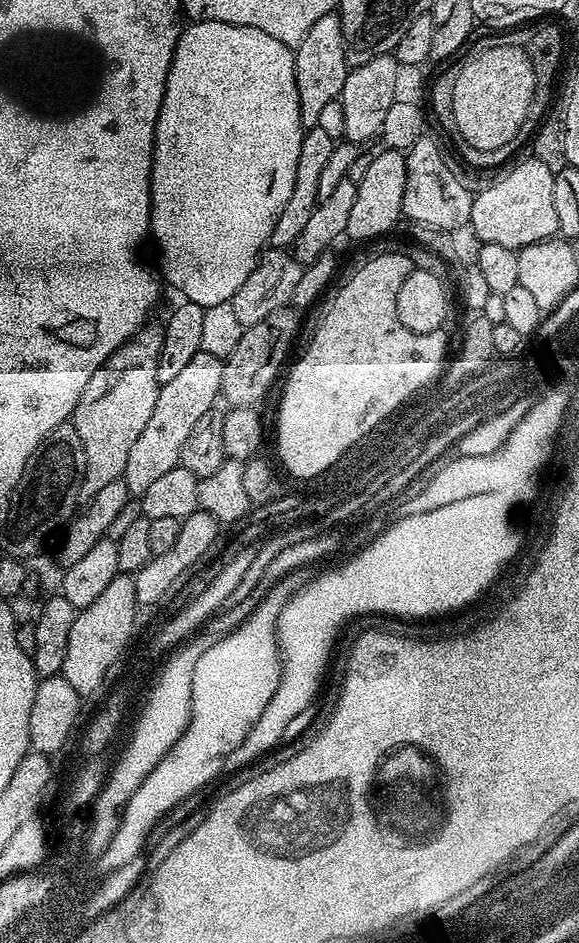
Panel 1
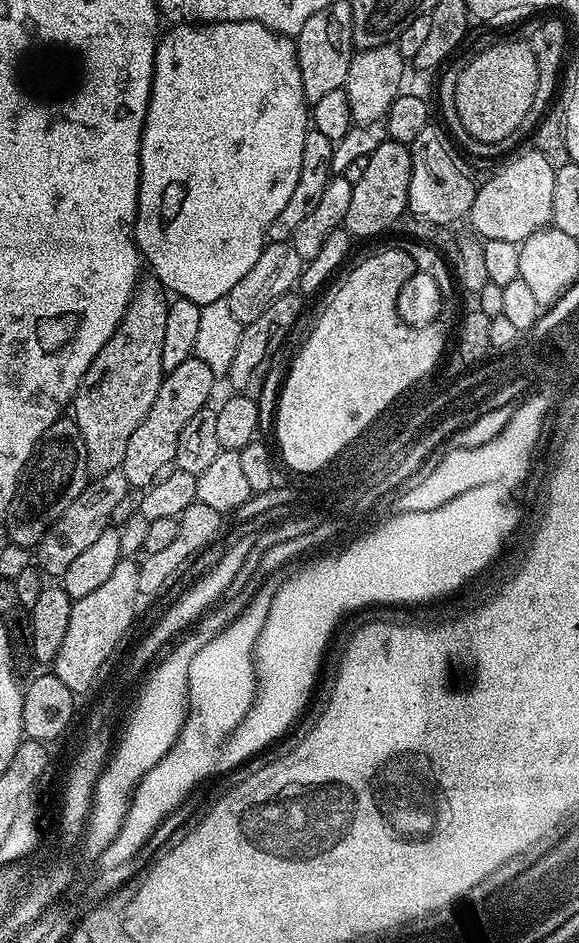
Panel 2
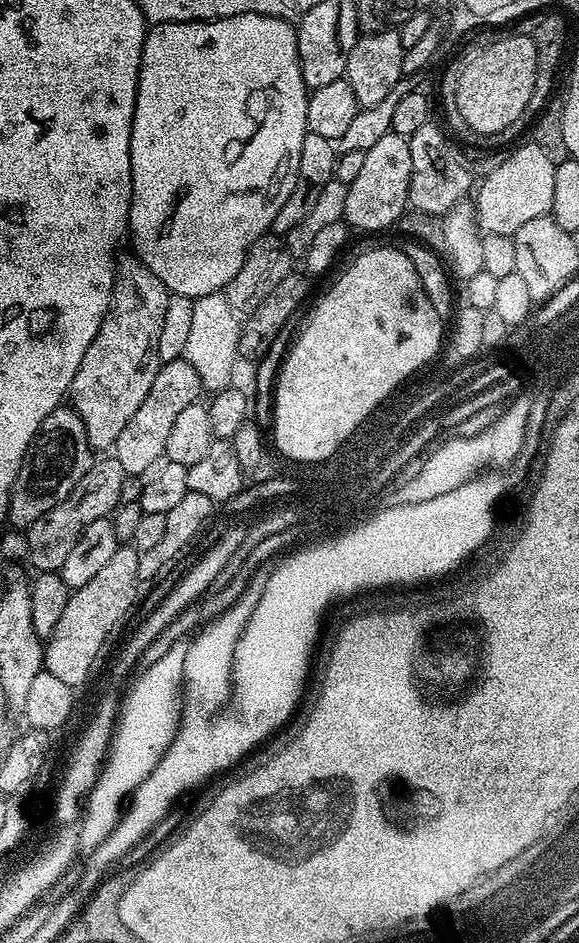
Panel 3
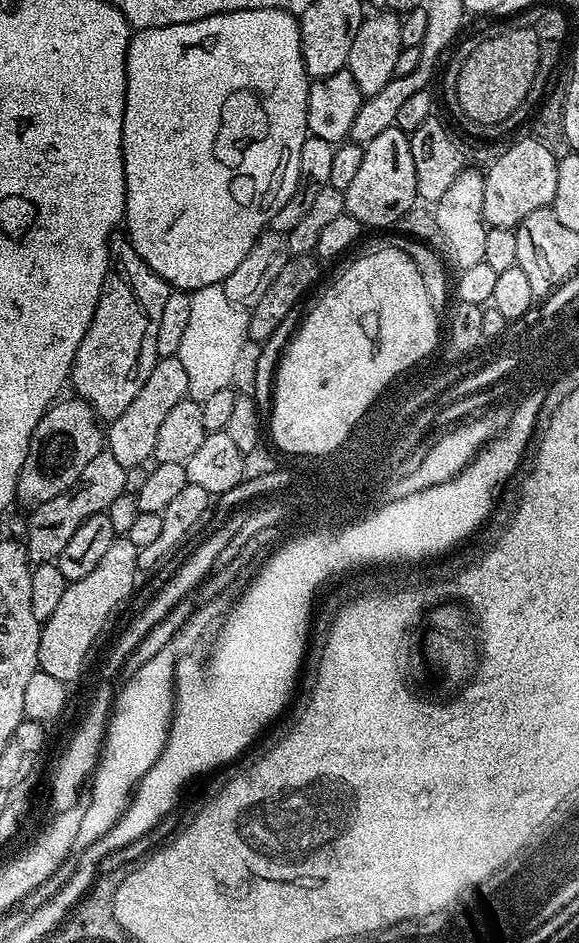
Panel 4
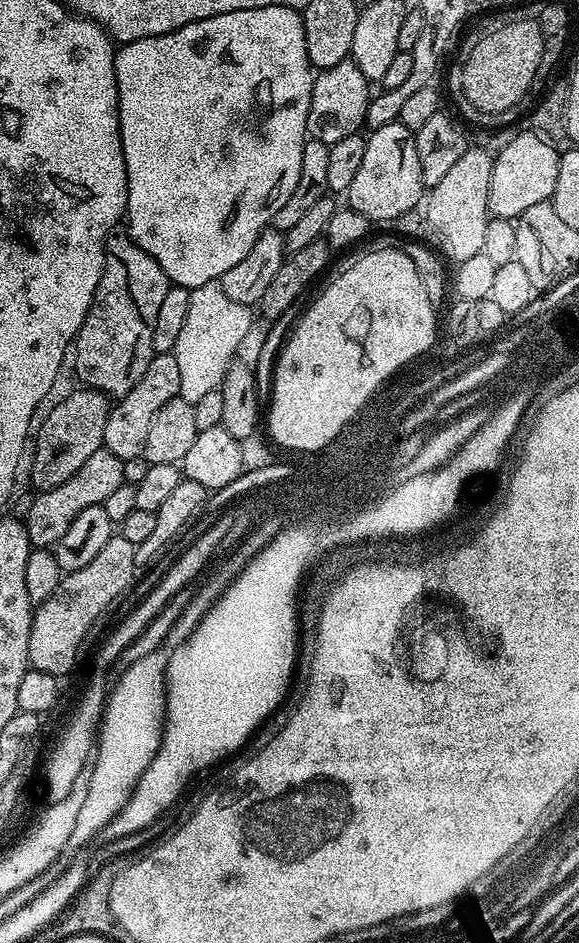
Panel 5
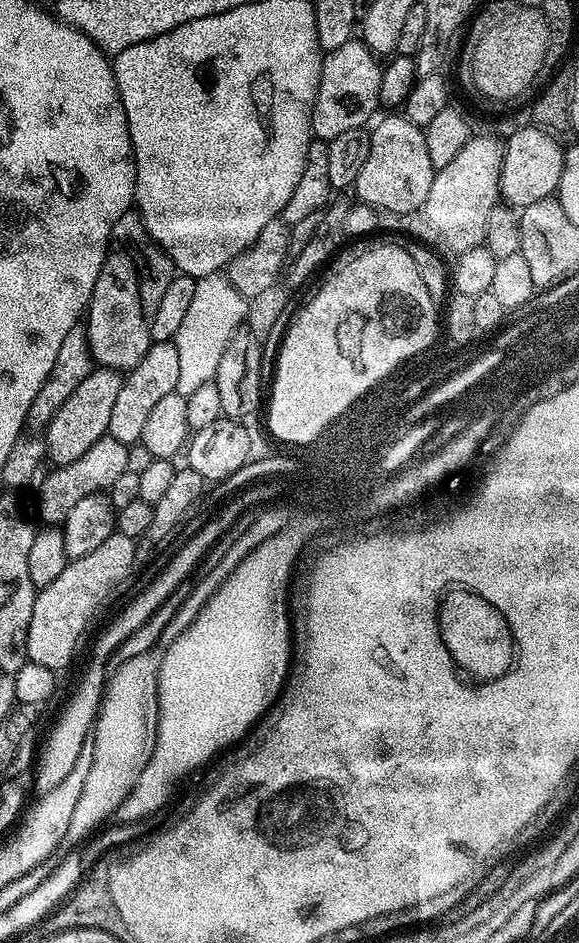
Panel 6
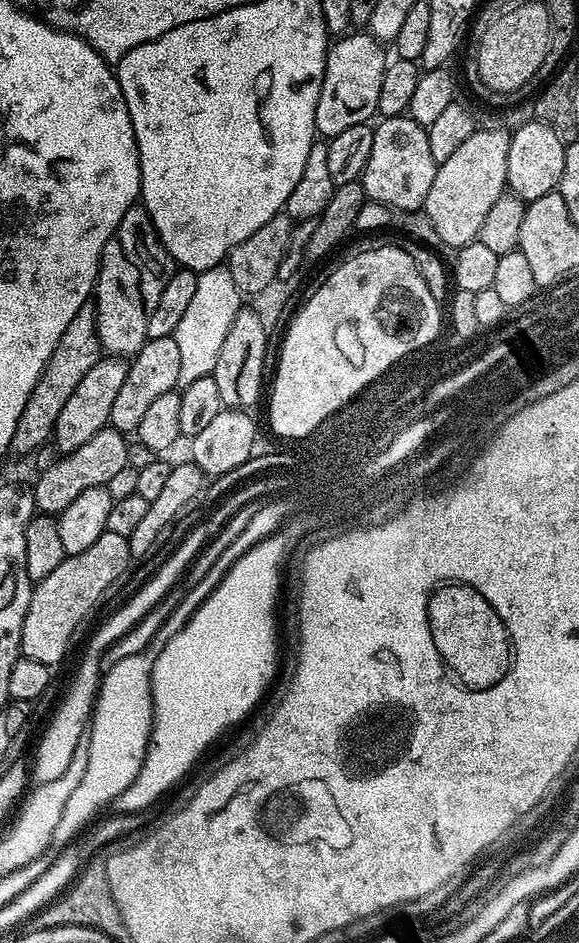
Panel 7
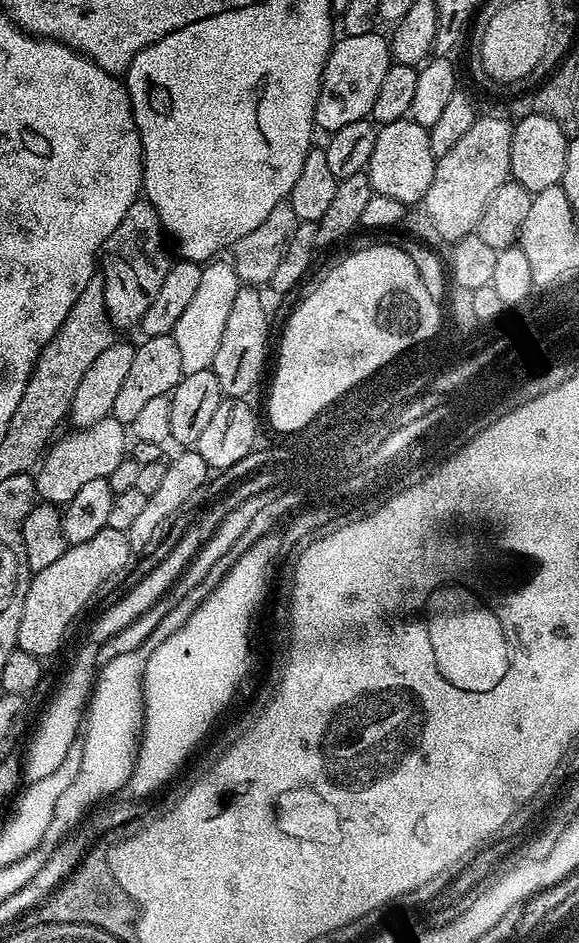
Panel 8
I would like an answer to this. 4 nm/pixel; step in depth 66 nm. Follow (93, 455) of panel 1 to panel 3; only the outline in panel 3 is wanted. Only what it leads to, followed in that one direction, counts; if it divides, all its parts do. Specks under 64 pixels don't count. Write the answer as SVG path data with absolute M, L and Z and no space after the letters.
M135 254L121 255L116 265L116 285L112 288L112 302L104 315L102 326L90 342L90 350L74 374L70 389L70 404L86 426L88 444L97 453L115 449L118 434L126 422L134 418L138 406L150 394L154 374L161 366L158 337L162 335L162 322L166 319L168 287L151 272Z

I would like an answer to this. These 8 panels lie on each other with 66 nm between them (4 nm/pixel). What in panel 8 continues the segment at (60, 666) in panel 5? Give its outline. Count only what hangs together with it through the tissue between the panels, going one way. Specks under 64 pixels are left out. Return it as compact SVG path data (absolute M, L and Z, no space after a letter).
M106 527L90 542L69 546L46 570L38 570L28 581L26 602L22 606L22 622L18 622L19 651L41 658L52 656L64 644L68 627L80 616L80 611L100 592L107 580L112 580L133 559L128 533Z

